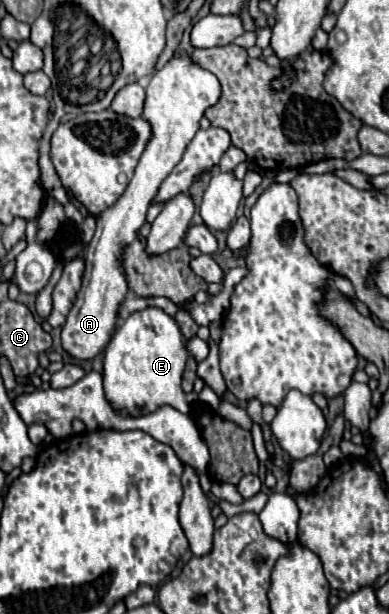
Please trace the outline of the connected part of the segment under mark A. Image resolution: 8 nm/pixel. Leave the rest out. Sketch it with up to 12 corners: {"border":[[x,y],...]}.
{"border":[[190,55],[146,87],[152,137],[126,191],[96,217],[62,329],[72,357],[110,341],[128,293],[120,253],[222,85]]}

